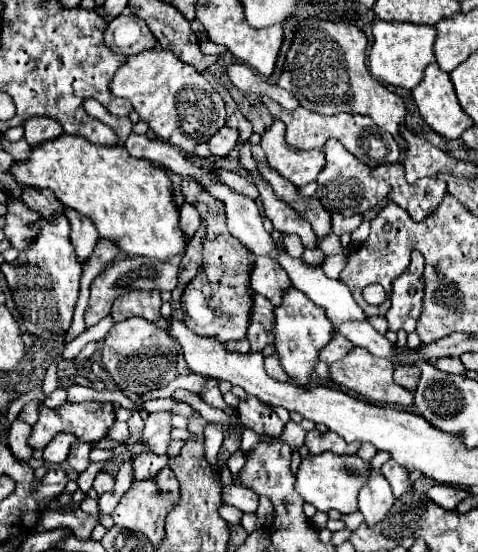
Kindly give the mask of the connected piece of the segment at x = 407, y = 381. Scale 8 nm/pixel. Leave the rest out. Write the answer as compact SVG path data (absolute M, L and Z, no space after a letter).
M396 367L394 369L394 383L408 389L408 391L414 391L416 385L418 385L418 379L420 379L420 369L418 367Z

